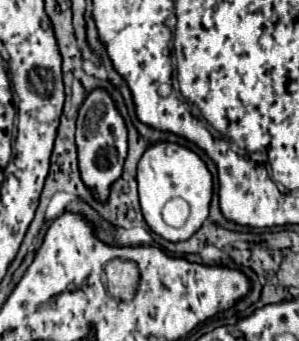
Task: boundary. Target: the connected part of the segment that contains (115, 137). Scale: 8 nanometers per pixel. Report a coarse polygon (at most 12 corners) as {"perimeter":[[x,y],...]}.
{"perimeter":[[104,87],[78,111],[82,181],[98,199],[122,175],[128,129]]}

